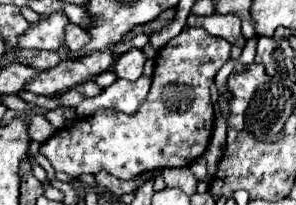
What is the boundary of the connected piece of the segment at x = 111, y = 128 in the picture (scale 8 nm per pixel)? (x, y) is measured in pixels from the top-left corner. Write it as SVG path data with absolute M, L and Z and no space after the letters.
M186 26L176 38L172 38L162 50L158 50L152 88L136 114L128 116L116 110L98 110L94 116L82 118L74 126L58 130L52 138L48 138L40 146L40 154L48 158L48 162L56 172L64 172L70 176L94 174L104 168L106 172L110 172L120 180L132 180L138 174L150 170L190 166L208 148L212 136L212 124L214 124L210 86L214 82L216 72L230 60L230 50L232 46L226 40L210 36L204 28Z

